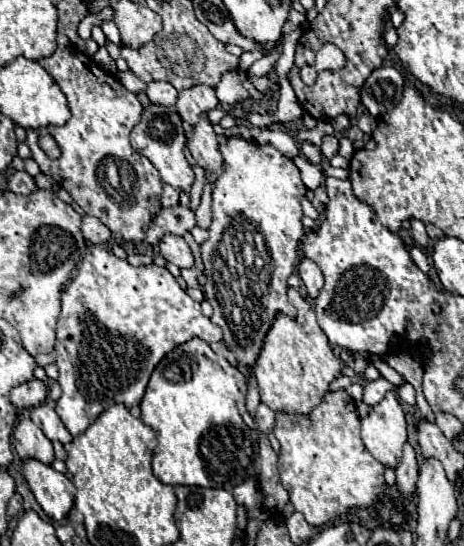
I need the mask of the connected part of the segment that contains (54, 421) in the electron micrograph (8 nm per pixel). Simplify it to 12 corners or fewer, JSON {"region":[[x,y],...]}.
{"region":[[51,406],[29,412],[31,420],[49,440],[73,440]]}

